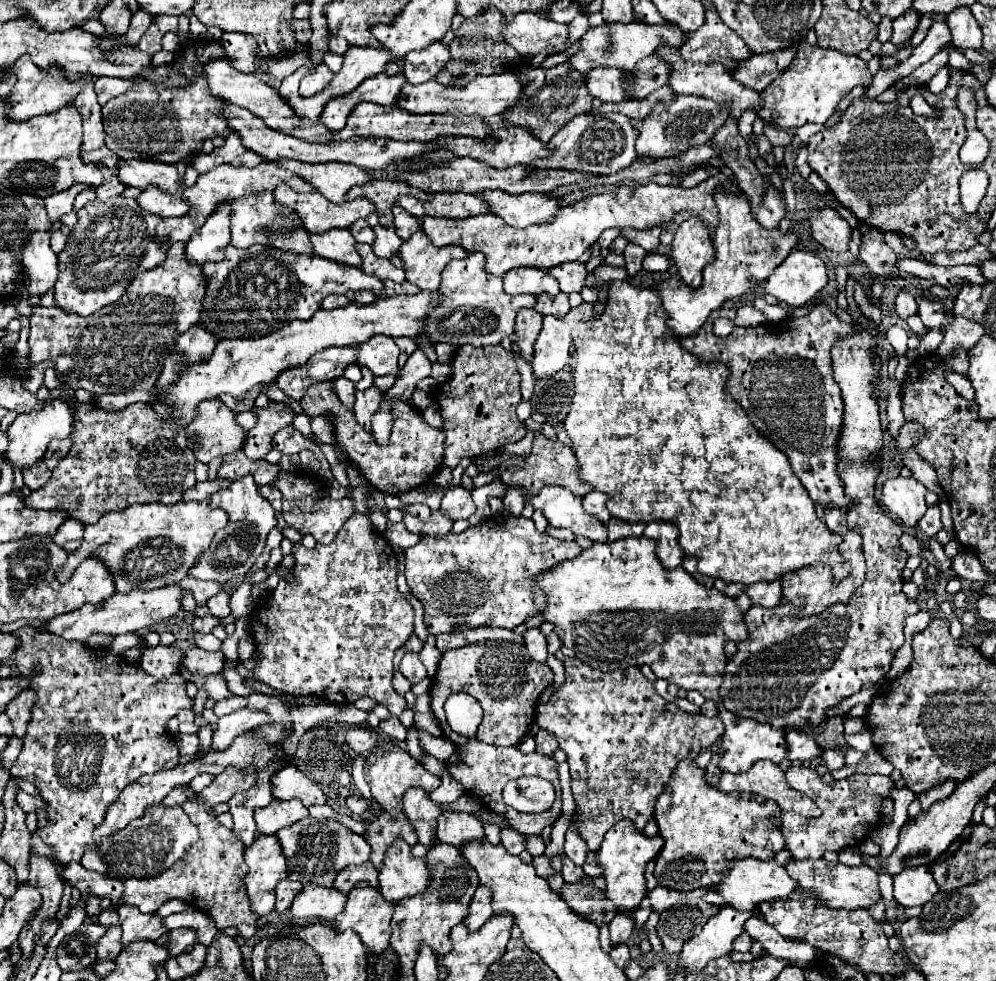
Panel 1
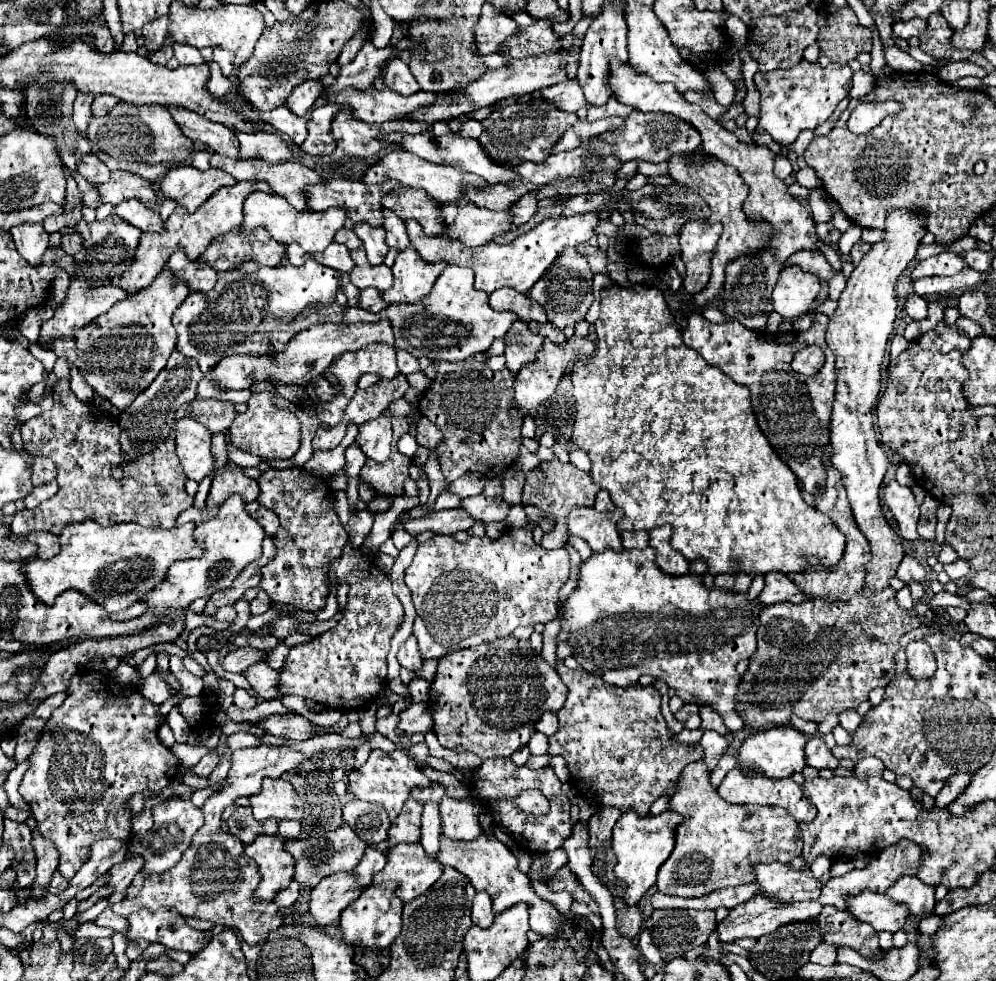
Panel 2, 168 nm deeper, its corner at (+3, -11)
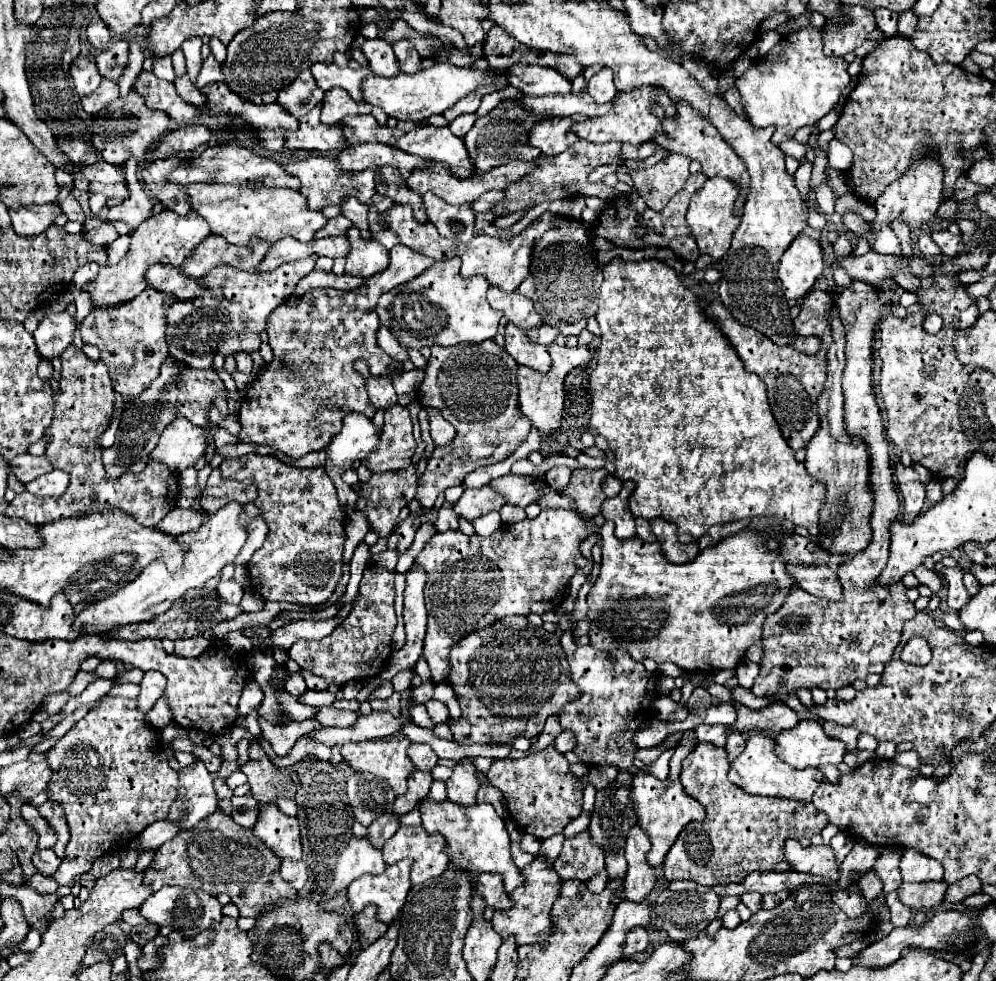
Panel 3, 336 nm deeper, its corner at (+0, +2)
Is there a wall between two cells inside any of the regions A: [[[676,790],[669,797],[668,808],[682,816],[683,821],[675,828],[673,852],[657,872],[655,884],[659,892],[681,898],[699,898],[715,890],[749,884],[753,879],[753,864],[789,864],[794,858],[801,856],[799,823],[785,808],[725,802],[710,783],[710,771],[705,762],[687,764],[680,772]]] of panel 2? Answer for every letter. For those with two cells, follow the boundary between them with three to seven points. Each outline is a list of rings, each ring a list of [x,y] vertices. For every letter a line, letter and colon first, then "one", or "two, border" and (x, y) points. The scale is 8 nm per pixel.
A: one

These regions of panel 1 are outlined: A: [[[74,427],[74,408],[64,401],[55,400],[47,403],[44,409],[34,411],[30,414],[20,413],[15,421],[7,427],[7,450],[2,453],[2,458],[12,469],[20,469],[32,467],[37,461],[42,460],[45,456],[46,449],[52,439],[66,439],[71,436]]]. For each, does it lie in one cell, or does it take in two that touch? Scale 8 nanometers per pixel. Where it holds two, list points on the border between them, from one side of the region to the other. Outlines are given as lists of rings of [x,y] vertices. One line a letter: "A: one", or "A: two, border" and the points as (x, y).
A: one

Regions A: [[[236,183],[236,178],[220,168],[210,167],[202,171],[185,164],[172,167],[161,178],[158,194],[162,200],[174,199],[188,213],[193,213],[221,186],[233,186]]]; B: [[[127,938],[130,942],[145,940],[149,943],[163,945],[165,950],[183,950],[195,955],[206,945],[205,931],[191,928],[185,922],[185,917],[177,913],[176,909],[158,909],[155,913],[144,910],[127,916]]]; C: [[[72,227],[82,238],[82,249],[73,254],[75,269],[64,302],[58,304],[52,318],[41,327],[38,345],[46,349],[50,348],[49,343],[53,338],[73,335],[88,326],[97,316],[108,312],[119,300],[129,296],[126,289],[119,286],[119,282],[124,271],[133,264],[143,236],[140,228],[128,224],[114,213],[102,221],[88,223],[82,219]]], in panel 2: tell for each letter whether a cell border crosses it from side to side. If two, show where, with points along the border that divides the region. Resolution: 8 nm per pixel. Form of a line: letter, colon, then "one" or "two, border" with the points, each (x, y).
A: one
B: one
C: one

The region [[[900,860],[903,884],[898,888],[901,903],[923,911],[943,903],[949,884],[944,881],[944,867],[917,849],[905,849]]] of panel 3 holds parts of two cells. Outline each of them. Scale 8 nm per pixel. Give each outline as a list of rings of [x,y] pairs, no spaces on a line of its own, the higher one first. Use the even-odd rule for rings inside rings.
[[[905,849],[900,860],[904,883],[923,883],[944,880],[944,867],[917,849]]]
[[[942,881],[904,883],[898,888],[901,903],[912,910],[923,911],[943,903],[949,884]]]

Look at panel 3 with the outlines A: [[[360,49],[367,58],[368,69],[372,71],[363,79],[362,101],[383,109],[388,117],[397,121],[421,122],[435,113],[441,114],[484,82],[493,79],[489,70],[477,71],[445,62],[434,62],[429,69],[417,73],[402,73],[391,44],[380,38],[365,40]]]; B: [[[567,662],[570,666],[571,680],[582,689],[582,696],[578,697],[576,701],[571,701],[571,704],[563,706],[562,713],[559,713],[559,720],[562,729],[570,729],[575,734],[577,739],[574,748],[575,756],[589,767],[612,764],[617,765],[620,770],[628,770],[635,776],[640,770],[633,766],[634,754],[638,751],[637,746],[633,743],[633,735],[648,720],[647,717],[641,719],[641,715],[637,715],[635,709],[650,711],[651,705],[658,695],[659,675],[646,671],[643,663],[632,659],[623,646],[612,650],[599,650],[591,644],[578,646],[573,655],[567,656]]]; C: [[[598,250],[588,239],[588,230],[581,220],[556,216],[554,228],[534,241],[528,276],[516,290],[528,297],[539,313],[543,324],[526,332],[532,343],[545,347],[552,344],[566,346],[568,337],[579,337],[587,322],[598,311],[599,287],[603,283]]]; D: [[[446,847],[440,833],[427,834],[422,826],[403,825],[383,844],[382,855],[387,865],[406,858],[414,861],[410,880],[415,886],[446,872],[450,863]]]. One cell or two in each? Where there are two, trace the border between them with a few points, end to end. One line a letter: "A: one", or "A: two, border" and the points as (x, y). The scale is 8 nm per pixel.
A: two, border (371, 72), (381, 76), (392, 76), (399, 72)
B: one
C: two, border (543, 324), (555, 327), (566, 338)
D: one

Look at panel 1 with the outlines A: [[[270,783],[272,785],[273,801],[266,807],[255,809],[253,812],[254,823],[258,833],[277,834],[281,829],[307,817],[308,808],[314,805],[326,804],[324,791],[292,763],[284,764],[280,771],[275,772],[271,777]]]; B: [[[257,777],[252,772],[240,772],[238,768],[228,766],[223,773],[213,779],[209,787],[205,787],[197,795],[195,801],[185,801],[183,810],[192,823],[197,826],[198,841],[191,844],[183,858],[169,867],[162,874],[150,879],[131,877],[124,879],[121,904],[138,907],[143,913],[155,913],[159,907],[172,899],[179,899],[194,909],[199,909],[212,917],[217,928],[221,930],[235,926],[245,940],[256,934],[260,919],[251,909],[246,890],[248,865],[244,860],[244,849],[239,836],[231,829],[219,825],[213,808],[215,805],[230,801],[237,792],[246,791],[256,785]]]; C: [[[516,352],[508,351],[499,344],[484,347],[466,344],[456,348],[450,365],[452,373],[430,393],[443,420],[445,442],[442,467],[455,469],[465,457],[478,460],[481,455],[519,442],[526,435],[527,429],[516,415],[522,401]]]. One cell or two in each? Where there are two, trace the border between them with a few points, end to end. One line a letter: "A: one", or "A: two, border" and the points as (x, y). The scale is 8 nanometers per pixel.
A: two, border (274, 798), (288, 799), (295, 797), (307, 808)
B: one
C: one

